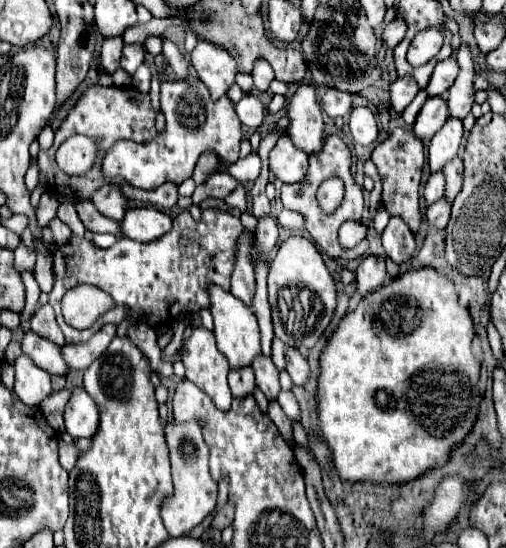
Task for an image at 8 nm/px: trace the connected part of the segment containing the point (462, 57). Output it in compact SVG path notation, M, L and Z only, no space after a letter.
M461 43L459 53L457 53L457 61L460 66L460 72L457 81L451 85L451 89L447 91L447 107L449 107L449 115L457 117L457 119L465 119L467 113L471 111L473 101L473 71L474 65L471 55L471 47L469 43Z

